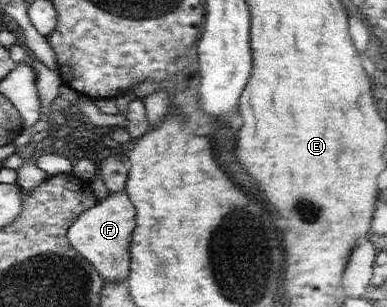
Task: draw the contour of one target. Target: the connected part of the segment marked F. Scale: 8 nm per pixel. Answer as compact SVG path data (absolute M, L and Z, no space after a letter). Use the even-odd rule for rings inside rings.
M125 190L111 192L93 208L82 212L68 228L70 245L86 258L101 275L105 283L128 280L130 274L130 244L136 227L136 210Z

